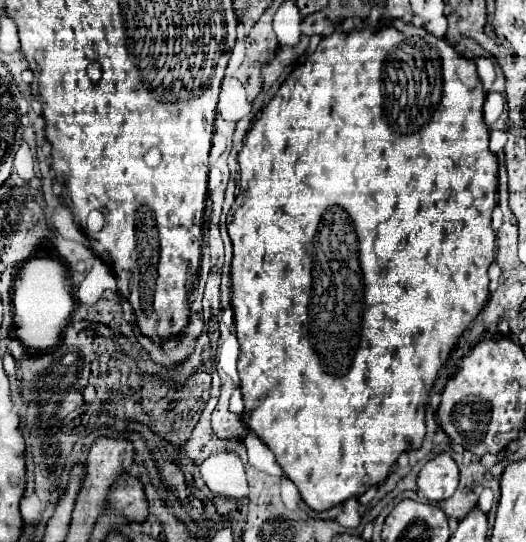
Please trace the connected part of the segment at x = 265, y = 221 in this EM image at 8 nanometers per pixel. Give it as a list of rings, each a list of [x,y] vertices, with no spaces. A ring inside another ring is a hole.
[[[388,25],[388,27],[362,27],[362,29],[354,29],[350,33],[342,33],[340,29],[336,29],[330,37],[324,37],[318,45],[318,49],[308,57],[308,61],[300,67],[294,69],[294,73],[280,85],[278,93],[274,95],[274,99],[264,107],[260,119],[256,119],[256,123],[252,125],[250,133],[246,135],[244,143],[242,143],[242,151],[238,153],[238,163],[240,163],[240,183],[238,183],[238,193],[236,193],[236,201],[232,205],[232,209],[226,215],[226,229],[228,235],[232,239],[232,249],[234,249],[234,257],[232,257],[232,269],[230,269],[230,281],[232,281],[232,311],[234,311],[234,319],[236,319],[236,337],[240,343],[240,357],[238,357],[238,373],[240,373],[240,389],[242,389],[242,399],[246,403],[246,411],[242,415],[244,425],[258,435],[258,439],[262,439],[268,449],[274,453],[276,463],[282,467],[284,475],[298,487],[304,503],[314,509],[314,511],[326,511],[330,507],[336,507],[344,501],[348,501],[350,497],[360,497],[366,493],[368,487],[382,483],[388,475],[392,465],[398,461],[398,457],[410,449],[418,449],[422,445],[424,433],[426,433],[426,423],[424,423],[424,407],[428,401],[428,393],[434,385],[434,379],[440,371],[440,367],[448,361],[452,349],[456,347],[458,339],[462,337],[462,333],[470,327],[470,323],[476,319],[476,315],[480,313],[480,309],[484,307],[484,303],[488,301],[488,267],[494,261],[494,231],[492,231],[492,211],[496,207],[496,175],[498,175],[498,157],[488,149],[488,127],[482,119],[482,103],[486,99],[486,93],[482,89],[482,81],[478,77],[476,65],[472,59],[464,59],[460,57],[454,47],[446,41],[446,39],[438,39],[432,37],[426,29],[416,29],[416,27],[408,27],[408,35],[398,31],[396,27]],[[256,399],[262,399],[260,407],[254,407],[252,403]]]

